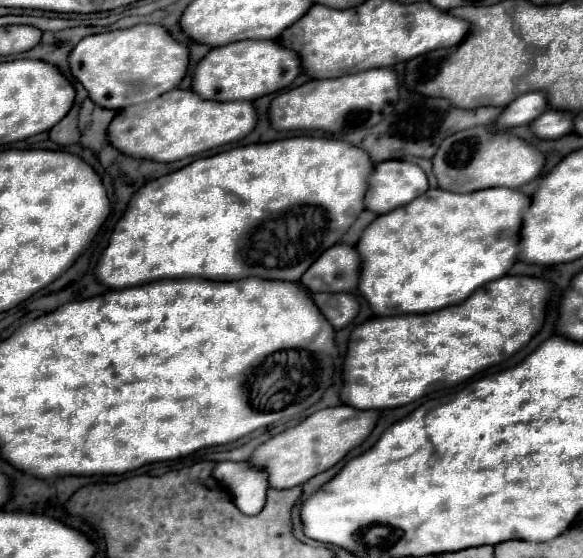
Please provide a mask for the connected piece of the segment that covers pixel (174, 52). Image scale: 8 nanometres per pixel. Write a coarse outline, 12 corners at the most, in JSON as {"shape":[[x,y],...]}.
{"shape":[[161,25],[81,39],[73,77],[103,109],[175,89],[187,47]]}

